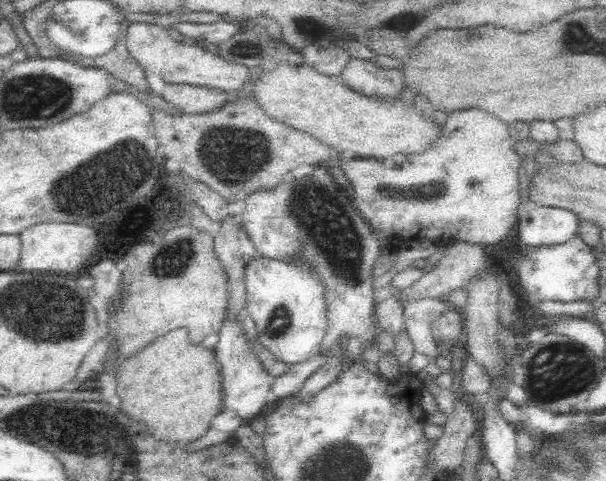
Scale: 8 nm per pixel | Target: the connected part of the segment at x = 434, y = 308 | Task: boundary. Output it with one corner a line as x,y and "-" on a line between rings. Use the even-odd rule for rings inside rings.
424,297
406,303
403,308
403,323
415,351
430,359
437,359
442,353
439,342
430,332
430,321
448,307
443,299

